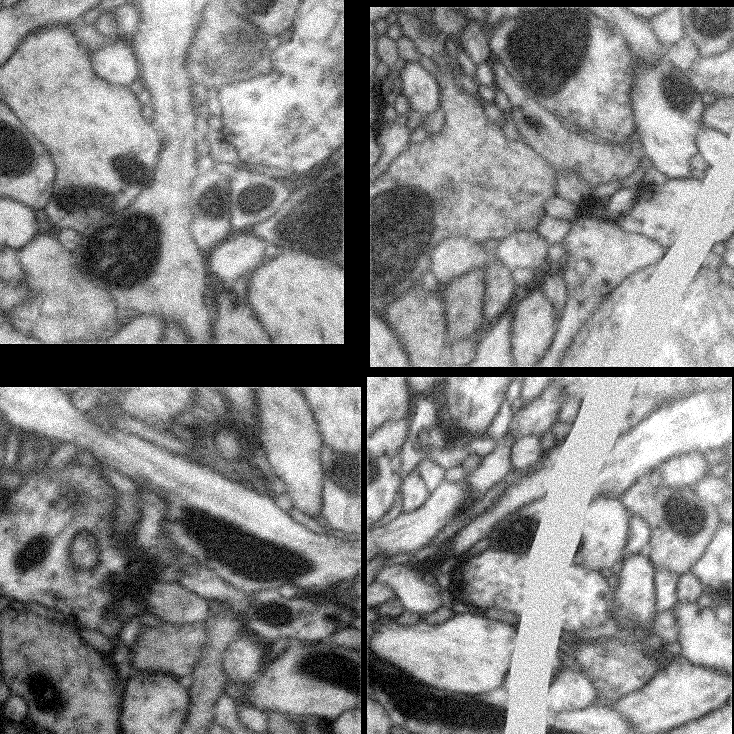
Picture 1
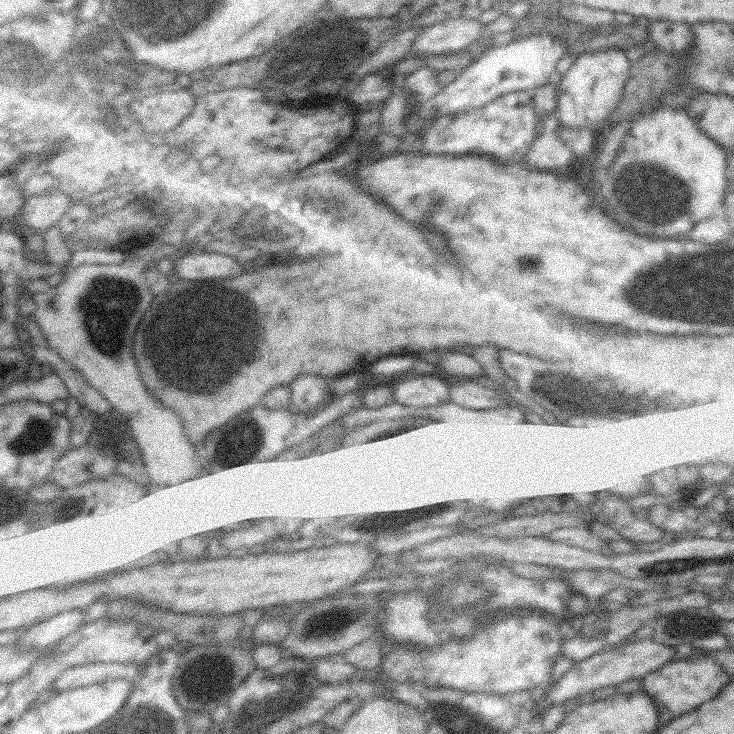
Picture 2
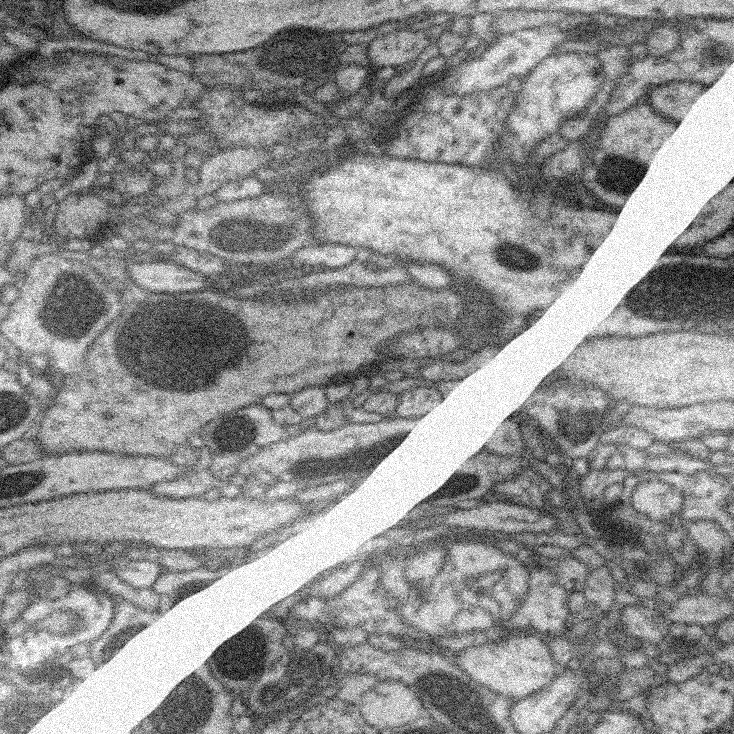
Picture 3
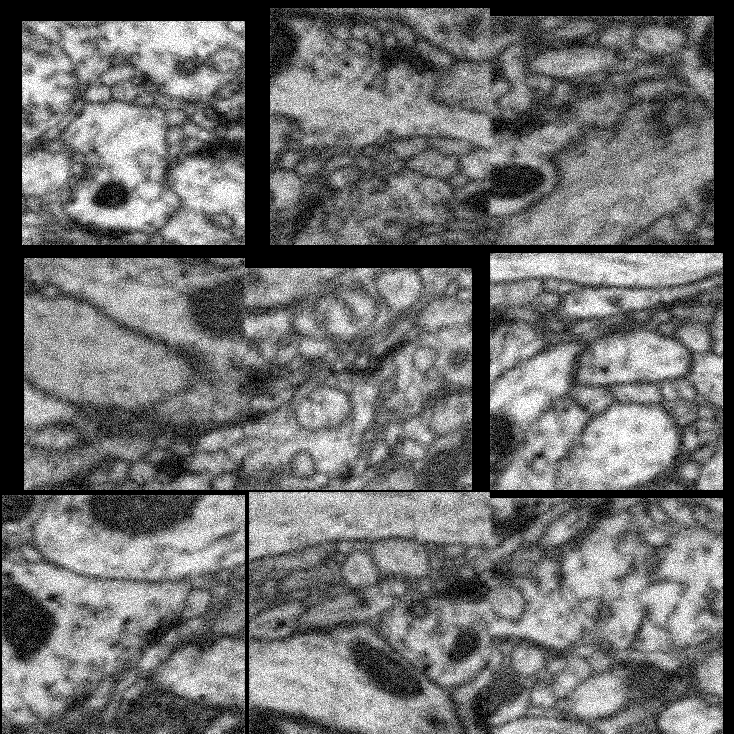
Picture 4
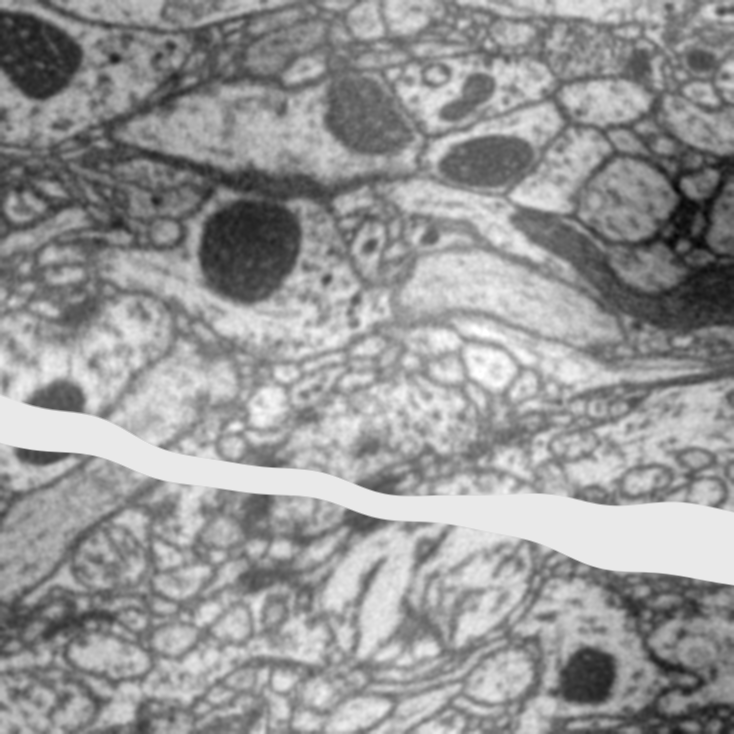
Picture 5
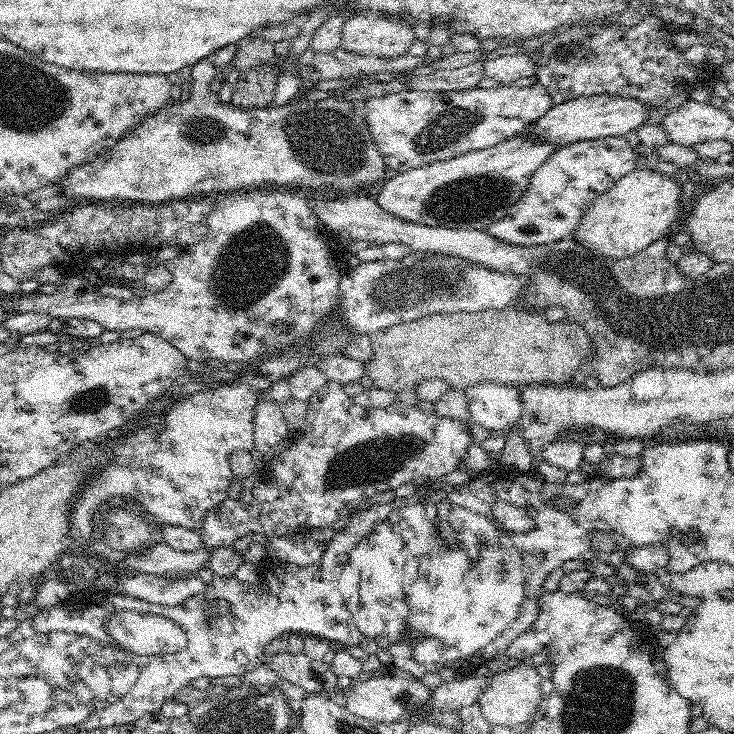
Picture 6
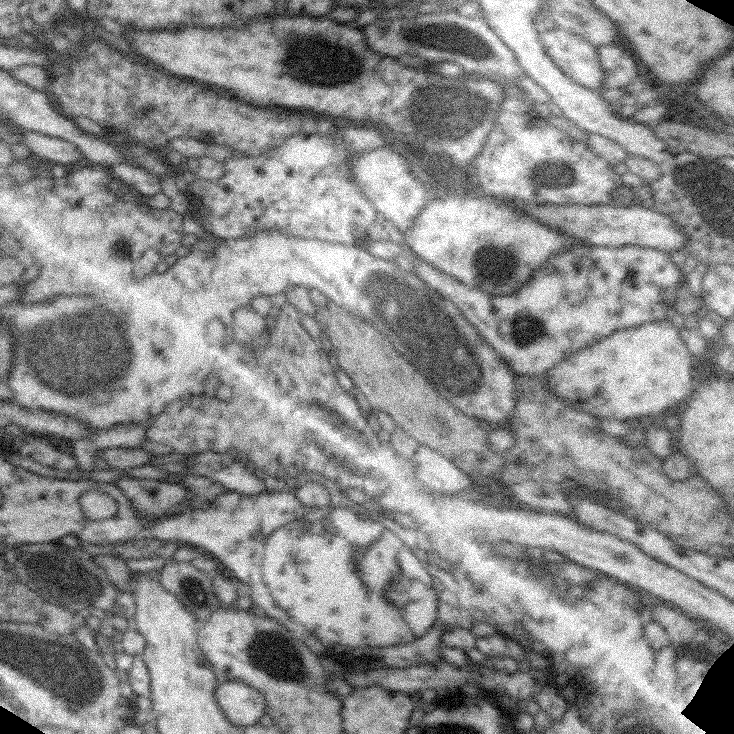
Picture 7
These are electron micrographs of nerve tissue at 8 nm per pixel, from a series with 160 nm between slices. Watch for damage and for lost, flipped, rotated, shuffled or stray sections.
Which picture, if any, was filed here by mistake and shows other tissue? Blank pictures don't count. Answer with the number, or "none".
1

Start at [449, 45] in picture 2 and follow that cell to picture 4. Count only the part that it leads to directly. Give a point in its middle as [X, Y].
[396, 559]

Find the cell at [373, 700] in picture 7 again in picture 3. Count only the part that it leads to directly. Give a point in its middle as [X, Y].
[521, 665]

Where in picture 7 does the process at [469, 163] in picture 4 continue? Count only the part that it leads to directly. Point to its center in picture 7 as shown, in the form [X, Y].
[439, 474]

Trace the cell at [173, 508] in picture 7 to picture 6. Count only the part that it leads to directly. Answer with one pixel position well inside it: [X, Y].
[153, 589]

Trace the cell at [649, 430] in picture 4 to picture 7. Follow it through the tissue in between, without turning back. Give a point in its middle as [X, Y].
[637, 373]

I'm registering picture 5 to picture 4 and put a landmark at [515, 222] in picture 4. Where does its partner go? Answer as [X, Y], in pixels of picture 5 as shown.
[38, 492]

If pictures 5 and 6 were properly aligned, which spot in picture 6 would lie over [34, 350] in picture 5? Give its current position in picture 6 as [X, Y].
[40, 377]

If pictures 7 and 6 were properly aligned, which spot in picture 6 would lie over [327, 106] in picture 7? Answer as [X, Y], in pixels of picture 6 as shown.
[218, 168]

